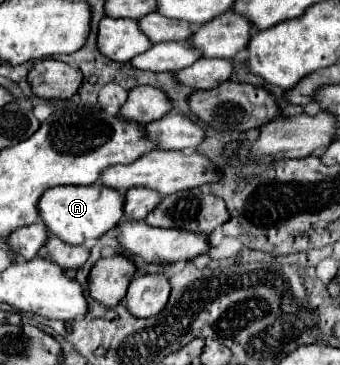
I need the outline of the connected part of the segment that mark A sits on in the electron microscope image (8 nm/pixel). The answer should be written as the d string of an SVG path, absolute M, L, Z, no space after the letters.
M53 187L39 199L39 217L51 235L57 235L67 245L83 245L99 239L105 231L113 229L123 217L123 195L111 187Z

